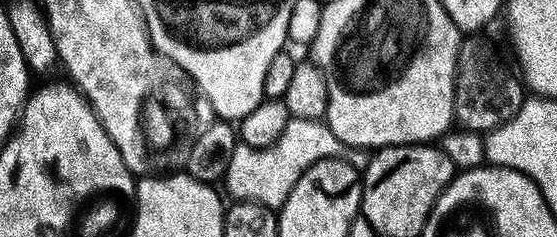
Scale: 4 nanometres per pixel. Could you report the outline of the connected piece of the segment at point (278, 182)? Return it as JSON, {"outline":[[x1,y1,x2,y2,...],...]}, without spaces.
{"outline":[[290,118,287,129,283,129,283,137,275,141,267,149,251,149,244,145,238,146,235,157,231,157,227,184,234,200,242,203,258,203,269,207,273,212,280,212,282,205,291,197,295,185,319,161,339,159,345,163,360,164,362,152,355,147,346,147,335,137,328,122,303,121]]}

